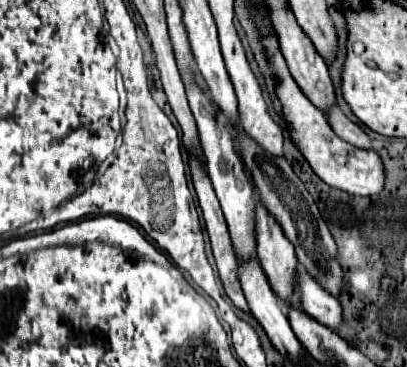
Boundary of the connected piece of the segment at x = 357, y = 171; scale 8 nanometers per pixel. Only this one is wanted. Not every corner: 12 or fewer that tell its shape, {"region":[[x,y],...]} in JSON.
{"region":[[276,37],[264,45],[278,99],[312,171],[350,195],[376,195],[376,151],[342,141],[288,75]]}

